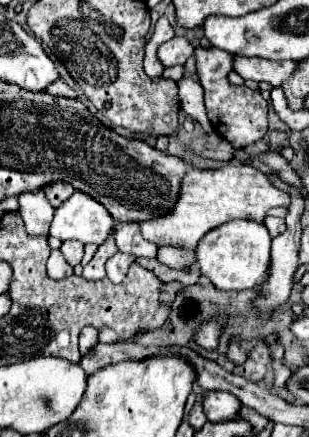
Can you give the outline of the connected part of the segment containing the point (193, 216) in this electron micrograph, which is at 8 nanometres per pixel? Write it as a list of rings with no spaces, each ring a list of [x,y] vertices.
[[[226,164],[224,168],[218,170],[198,170],[198,168],[190,168],[186,172],[186,176],[182,178],[182,188],[178,194],[178,204],[174,204],[174,208],[158,218],[158,220],[144,220],[140,224],[142,236],[158,246],[184,246],[184,248],[194,248],[198,244],[198,240],[210,232],[212,228],[230,222],[230,220],[256,220],[256,222],[264,222],[264,216],[270,208],[274,206],[284,206],[288,208],[290,204],[290,196],[278,188],[272,186],[272,182],[266,178],[266,174],[262,174],[260,170],[254,170],[252,166],[244,166],[244,164]]]

